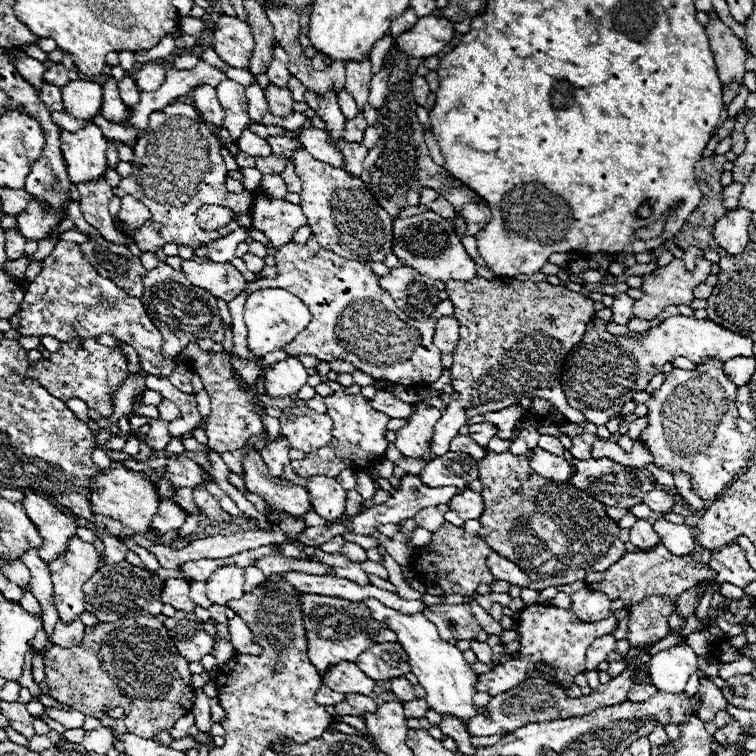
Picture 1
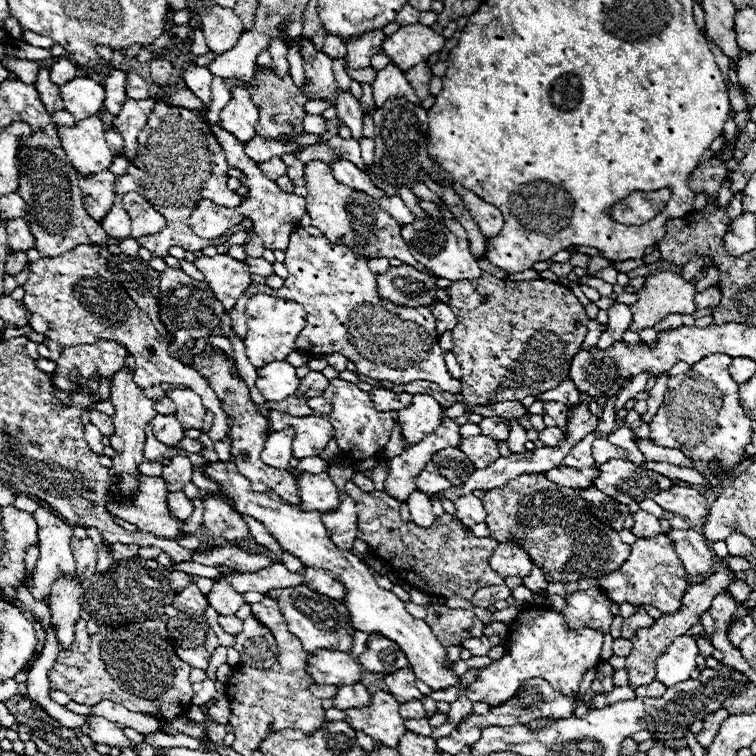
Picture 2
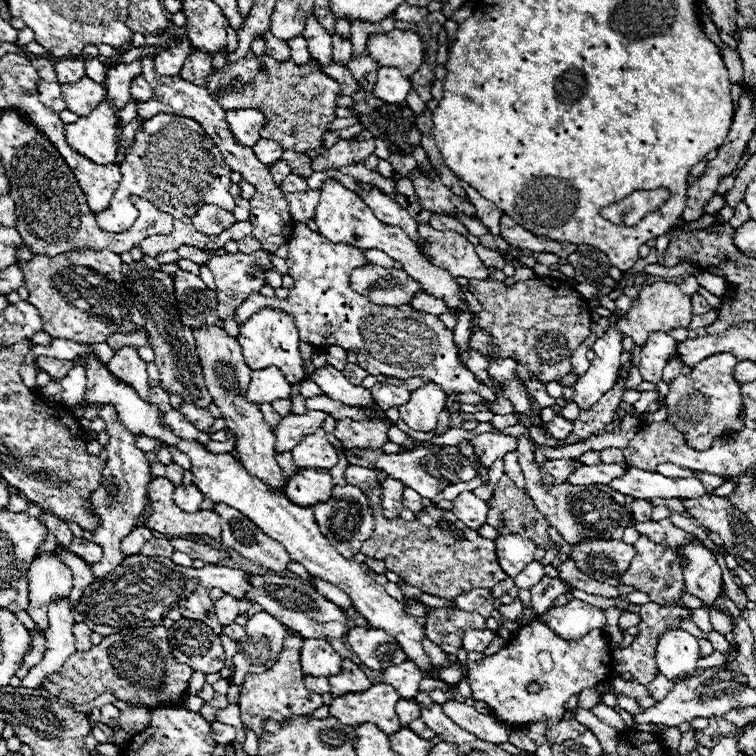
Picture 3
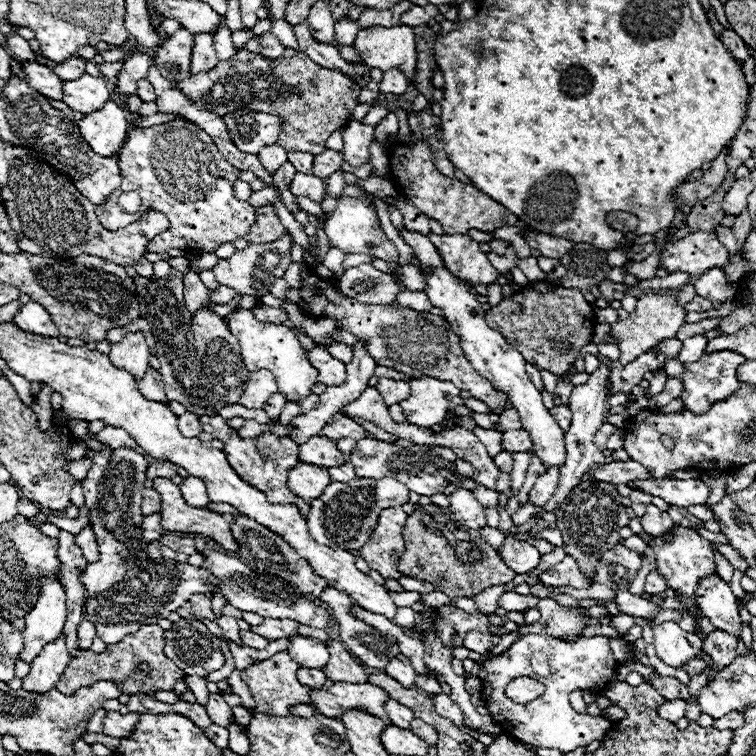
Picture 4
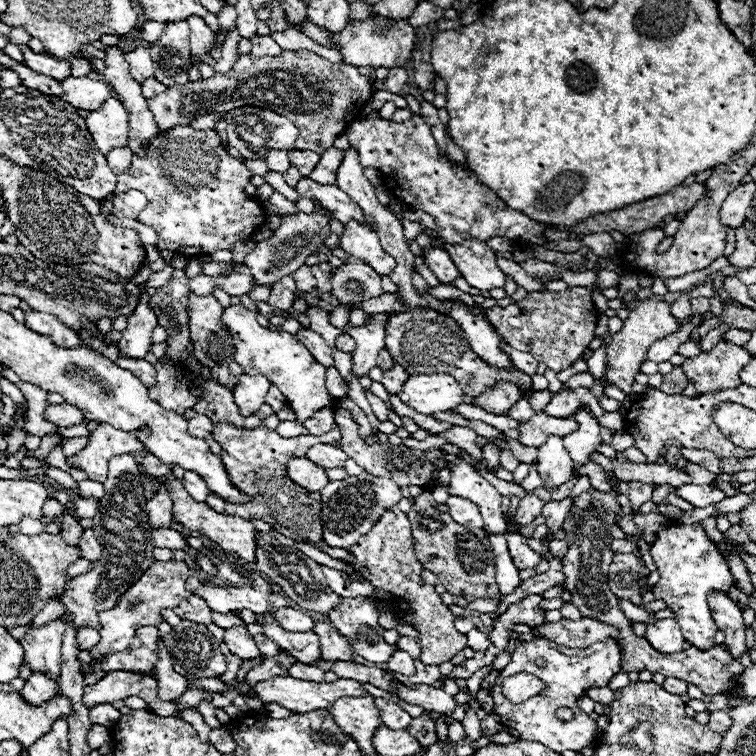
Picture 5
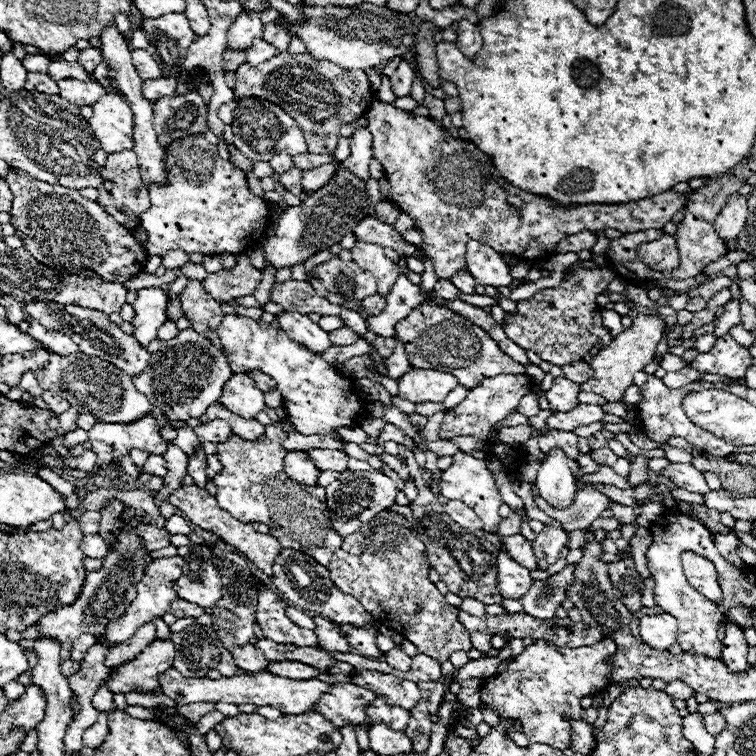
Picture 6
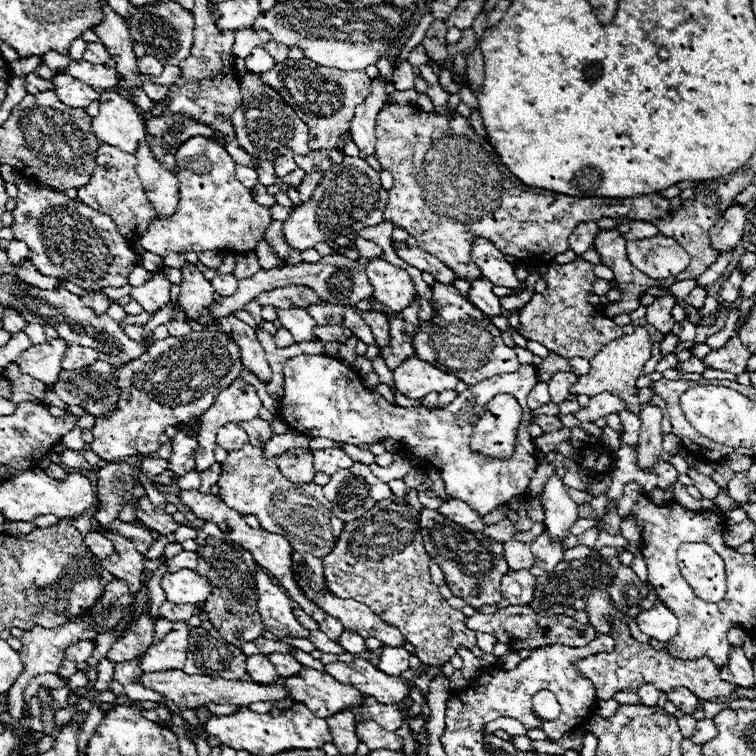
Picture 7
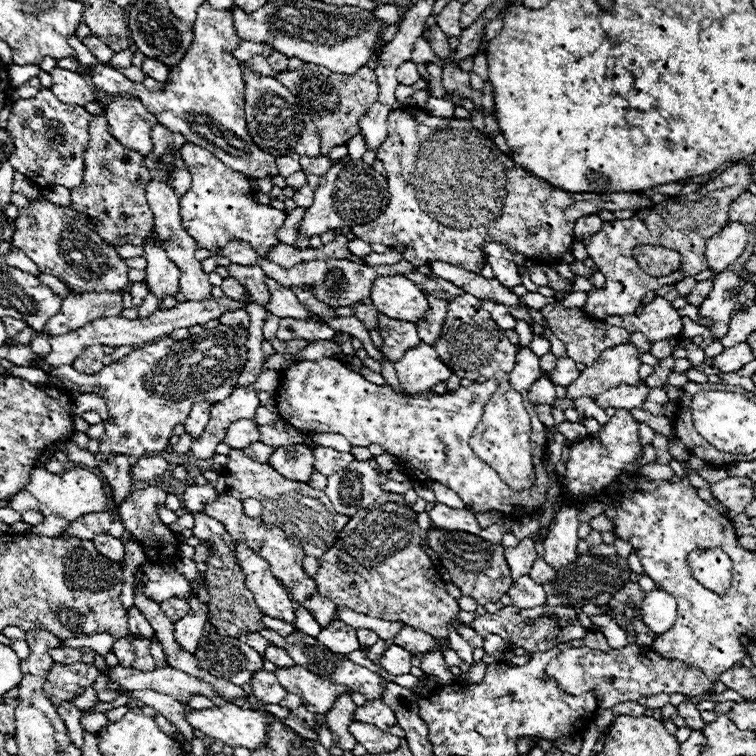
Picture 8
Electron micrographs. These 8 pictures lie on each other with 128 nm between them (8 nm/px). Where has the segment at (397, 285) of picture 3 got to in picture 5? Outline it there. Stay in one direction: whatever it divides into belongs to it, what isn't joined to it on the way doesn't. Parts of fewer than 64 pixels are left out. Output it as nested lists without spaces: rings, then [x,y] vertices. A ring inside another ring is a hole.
[[[344,264],[330,274],[332,296],[342,304],[362,302],[382,294],[382,278],[368,264]]]

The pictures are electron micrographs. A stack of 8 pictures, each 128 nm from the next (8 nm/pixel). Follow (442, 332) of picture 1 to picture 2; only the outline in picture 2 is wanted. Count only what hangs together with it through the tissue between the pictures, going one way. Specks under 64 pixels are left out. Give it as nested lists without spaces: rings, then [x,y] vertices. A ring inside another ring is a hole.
[[[434,300],[430,306],[428,306],[428,310],[432,312],[432,316],[438,320],[438,336],[442,334],[442,332],[446,332],[446,330],[452,330],[454,326],[456,326],[456,316],[454,316],[454,312],[452,312],[452,308],[448,306],[448,304],[444,304],[444,302],[440,302],[440,300]]]

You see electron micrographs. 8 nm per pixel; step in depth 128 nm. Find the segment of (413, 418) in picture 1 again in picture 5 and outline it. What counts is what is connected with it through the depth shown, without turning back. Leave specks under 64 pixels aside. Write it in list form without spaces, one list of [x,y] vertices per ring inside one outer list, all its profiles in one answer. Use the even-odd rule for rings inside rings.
[[[450,374],[410,376],[398,396],[420,414],[444,412],[462,404],[462,388]]]

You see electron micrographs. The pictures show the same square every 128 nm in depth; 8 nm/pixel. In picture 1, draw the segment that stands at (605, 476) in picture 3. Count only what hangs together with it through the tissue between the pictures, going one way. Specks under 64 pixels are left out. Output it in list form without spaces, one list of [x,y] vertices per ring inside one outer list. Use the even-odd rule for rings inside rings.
[[[534,448],[530,468],[534,468],[534,472],[554,482],[568,482],[576,474],[576,468],[564,456],[554,456],[542,448]]]

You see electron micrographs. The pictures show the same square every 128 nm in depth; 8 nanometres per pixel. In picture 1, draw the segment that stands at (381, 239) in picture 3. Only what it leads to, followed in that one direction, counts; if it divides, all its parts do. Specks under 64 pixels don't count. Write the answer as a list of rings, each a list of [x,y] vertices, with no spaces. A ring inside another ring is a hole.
[[[296,150],[292,160],[304,186],[300,206],[316,240],[324,248],[330,248],[332,252],[338,252],[350,260],[362,260],[366,264],[376,260],[384,262],[384,258],[392,254],[394,218],[374,200],[366,184],[340,168],[314,160],[306,150]]]

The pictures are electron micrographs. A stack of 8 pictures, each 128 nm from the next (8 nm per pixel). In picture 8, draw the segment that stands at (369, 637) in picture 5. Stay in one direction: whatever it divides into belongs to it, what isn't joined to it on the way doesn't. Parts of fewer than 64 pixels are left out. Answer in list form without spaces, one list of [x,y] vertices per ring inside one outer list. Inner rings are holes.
[[[338,620],[324,626],[318,634],[318,640],[322,644],[326,644],[326,648],[330,648],[332,652],[338,652],[338,654],[350,654],[360,648],[356,630],[344,622],[338,622]]]

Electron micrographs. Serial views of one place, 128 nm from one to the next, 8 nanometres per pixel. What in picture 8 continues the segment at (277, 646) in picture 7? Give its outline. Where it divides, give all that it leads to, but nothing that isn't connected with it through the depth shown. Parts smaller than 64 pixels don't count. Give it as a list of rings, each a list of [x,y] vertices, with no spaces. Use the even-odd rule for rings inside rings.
[[[242,632],[238,640],[242,640],[244,644],[250,644],[256,652],[264,652],[268,646],[268,640],[260,632]]]

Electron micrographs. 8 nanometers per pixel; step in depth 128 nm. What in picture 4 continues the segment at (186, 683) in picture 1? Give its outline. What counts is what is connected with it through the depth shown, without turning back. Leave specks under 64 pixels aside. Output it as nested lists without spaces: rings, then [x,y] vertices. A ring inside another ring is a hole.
[[[142,626],[136,634],[126,636],[122,644],[110,644],[102,654],[94,654],[90,650],[82,650],[70,664],[66,666],[66,672],[62,674],[62,680],[58,680],[60,692],[74,692],[80,686],[90,686],[98,680],[114,680],[120,684],[128,684],[134,680],[136,692],[144,692],[140,684],[146,680],[146,692],[156,692],[156,690],[172,690],[178,678],[182,678],[184,672],[172,664],[164,656],[164,630],[160,626]]]

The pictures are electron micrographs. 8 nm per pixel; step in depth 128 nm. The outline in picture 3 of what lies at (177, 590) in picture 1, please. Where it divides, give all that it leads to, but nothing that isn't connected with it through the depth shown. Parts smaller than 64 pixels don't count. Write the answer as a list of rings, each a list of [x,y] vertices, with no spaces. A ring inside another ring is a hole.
[[[198,588],[196,592],[192,592],[182,604],[180,604],[180,614],[184,618],[190,618],[190,620],[202,620],[206,624],[210,624],[210,628],[216,632],[216,634],[222,634],[222,626],[218,624],[218,618],[214,614],[214,602],[210,600],[208,592],[204,588]]]

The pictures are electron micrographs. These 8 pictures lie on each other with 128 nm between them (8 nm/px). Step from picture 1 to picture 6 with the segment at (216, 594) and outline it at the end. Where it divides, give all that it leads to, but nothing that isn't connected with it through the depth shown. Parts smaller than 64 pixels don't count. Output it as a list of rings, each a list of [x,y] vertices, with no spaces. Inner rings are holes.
[[[246,644],[242,648],[234,648],[234,660],[238,660],[238,668],[246,670],[246,672],[264,672],[270,662],[264,658],[264,654],[254,646],[254,644]]]

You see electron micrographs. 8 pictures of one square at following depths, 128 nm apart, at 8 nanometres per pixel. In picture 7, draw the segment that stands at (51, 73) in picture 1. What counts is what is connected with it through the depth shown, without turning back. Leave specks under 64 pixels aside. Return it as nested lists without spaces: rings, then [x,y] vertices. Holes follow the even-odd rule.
[[[88,42],[86,52],[84,52],[84,60],[90,64],[106,64],[110,60],[110,54],[106,52],[104,44],[100,42]]]

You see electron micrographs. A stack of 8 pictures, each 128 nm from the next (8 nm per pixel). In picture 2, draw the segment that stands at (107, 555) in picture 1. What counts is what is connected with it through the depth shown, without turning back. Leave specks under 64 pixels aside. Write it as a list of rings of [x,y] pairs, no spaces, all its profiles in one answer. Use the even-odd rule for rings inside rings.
[[[114,544],[112,548],[112,558],[114,560],[124,560],[124,558],[134,558],[138,554],[138,544]]]

